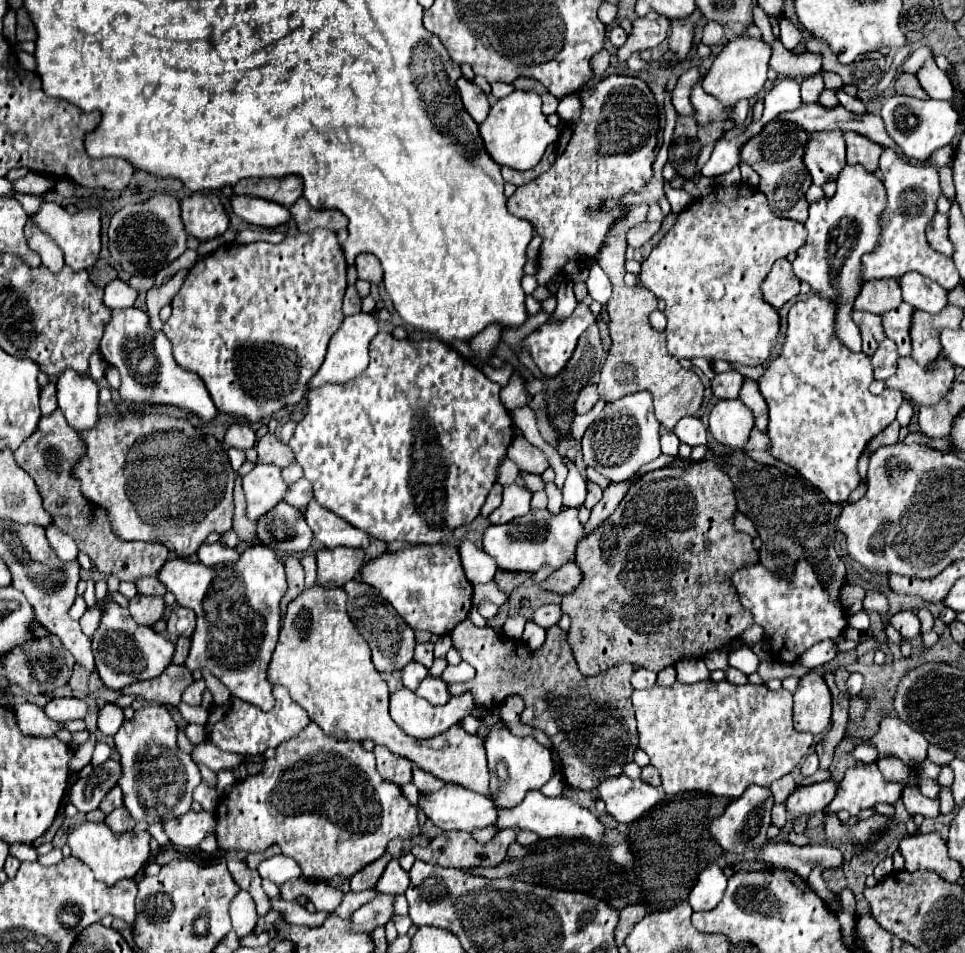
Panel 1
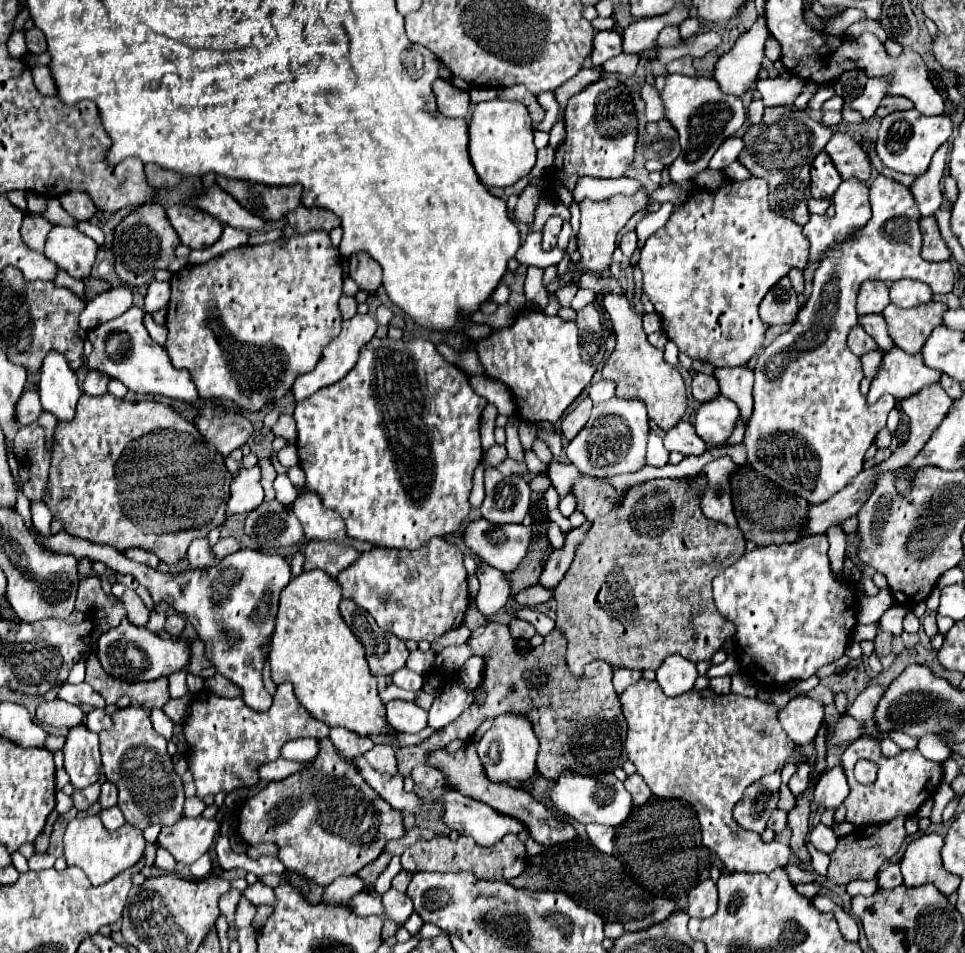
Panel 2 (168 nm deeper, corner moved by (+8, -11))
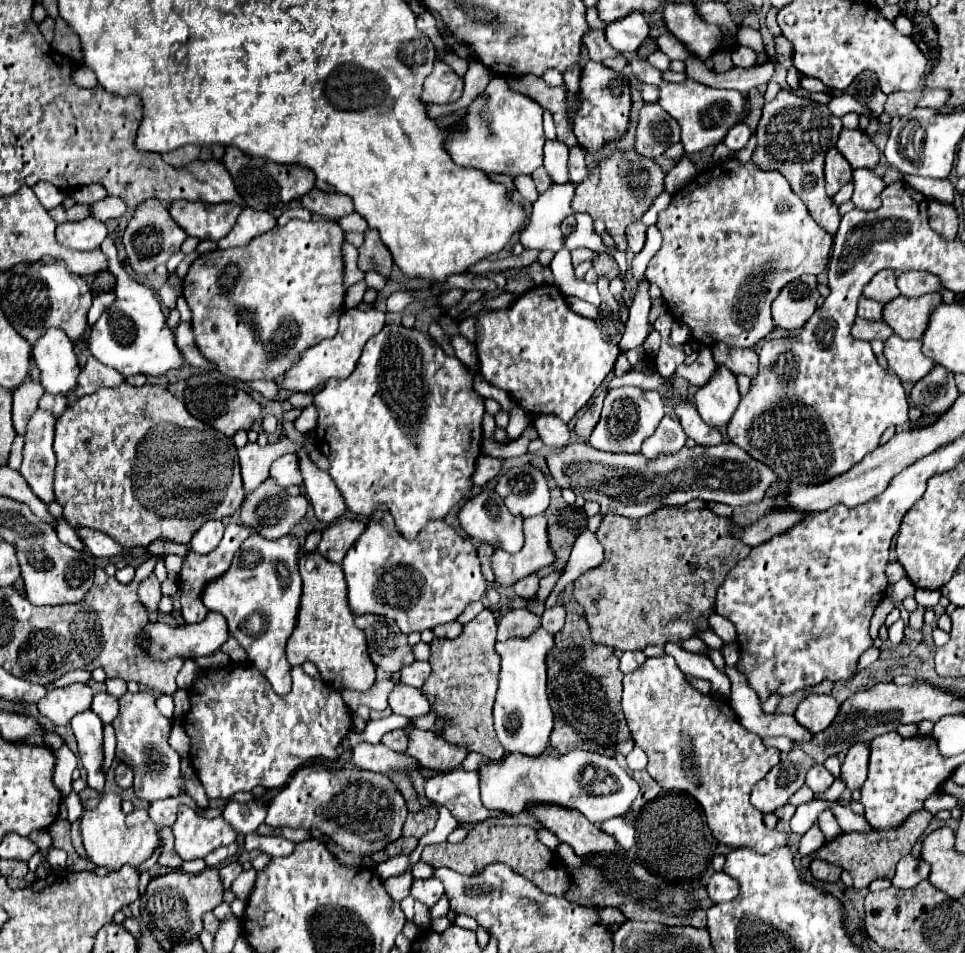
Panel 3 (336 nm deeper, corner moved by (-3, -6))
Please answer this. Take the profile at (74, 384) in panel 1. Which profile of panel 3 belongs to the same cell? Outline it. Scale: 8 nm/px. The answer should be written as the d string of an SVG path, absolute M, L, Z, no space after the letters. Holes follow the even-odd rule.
M50 327L32 345L32 357L40 369L40 381L48 393L68 395L76 387L80 367L74 355L74 345L62 329Z

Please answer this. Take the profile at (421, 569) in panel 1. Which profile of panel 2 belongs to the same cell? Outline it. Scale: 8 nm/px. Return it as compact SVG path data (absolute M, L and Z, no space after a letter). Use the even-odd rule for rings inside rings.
M431 538L423 548L419 550L395 550L395 548L373 548L371 552L363 552L359 556L359 560L355 564L351 564L349 568L345 568L339 576L337 576L337 582L341 584L343 588L343 598L349 598L353 600L357 606L365 608L373 618L375 622L379 624L379 628L399 636L401 640L415 640L415 642L421 642L421 640L427 640L427 642L435 642L437 638L441 638L443 634L447 634L449 630L453 628L459 628L463 624L463 616L465 616L465 610L467 610L467 604L469 604L469 592L467 592L467 572L463 568L463 554L457 546L449 544L445 538Z

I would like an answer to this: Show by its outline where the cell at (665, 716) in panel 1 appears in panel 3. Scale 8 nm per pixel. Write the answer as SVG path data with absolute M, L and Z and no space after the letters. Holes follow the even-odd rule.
M662 655L646 657L646 663L638 667L638 671L624 675L622 711L634 743L648 755L646 771L650 773L650 777L666 791L684 791L692 795L702 805L708 827L720 843L726 843L732 849L750 847L758 853L770 853L776 845L786 845L786 835L768 829L762 821L762 811L758 811L750 803L754 783L760 781L780 761L780 751L764 747L758 735L746 731L728 701L722 701L716 695L702 695L700 691L696 691L682 677L682 671L674 663L674 657Z

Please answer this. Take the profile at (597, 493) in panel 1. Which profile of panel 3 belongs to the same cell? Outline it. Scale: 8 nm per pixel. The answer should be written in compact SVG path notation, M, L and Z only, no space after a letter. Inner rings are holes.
M574 441L550 453L546 463L560 487L572 487L576 495L598 501L604 515L618 513L632 519L650 515L658 511L658 507L674 507L692 499L744 507L748 503L758 503L768 487L778 481L770 467L752 459L734 443L712 447L696 445L694 449L684 447L678 453L662 453L656 459L646 459L642 453L604 453L590 447L588 441Z

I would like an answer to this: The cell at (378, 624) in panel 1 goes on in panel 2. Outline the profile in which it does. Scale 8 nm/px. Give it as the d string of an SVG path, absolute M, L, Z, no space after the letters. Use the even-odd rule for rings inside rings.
M341 600L339 610L351 632L365 646L369 670L373 676L389 676L405 666L409 650L403 640L393 636L391 632L381 630L375 624L373 616L351 600Z

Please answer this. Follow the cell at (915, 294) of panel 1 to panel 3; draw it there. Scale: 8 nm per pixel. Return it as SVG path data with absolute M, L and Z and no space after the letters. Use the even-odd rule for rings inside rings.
M900 273L898 275L898 289L904 297L920 297L926 293L936 293L942 289L936 275L930 273Z

